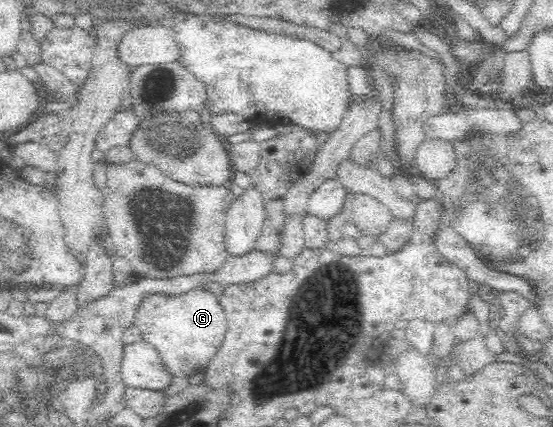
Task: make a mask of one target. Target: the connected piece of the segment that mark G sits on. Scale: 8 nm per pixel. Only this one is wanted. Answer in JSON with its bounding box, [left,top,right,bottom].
[134,288,227,374]

